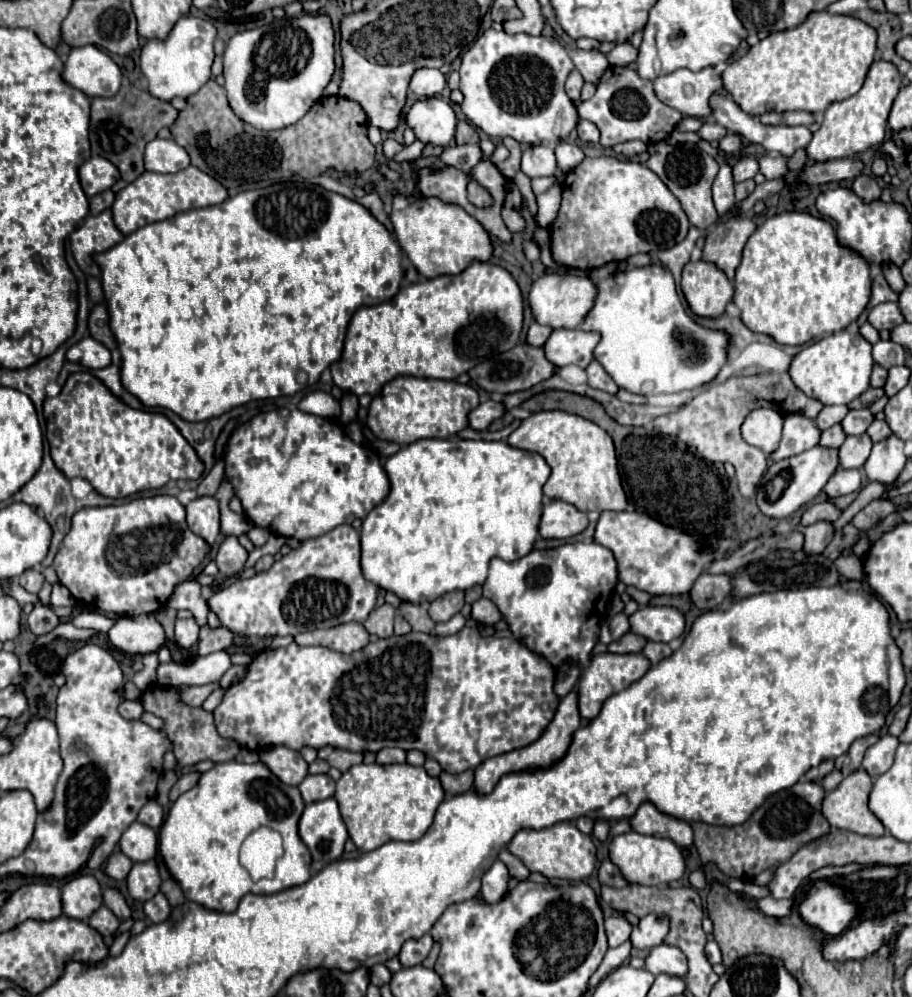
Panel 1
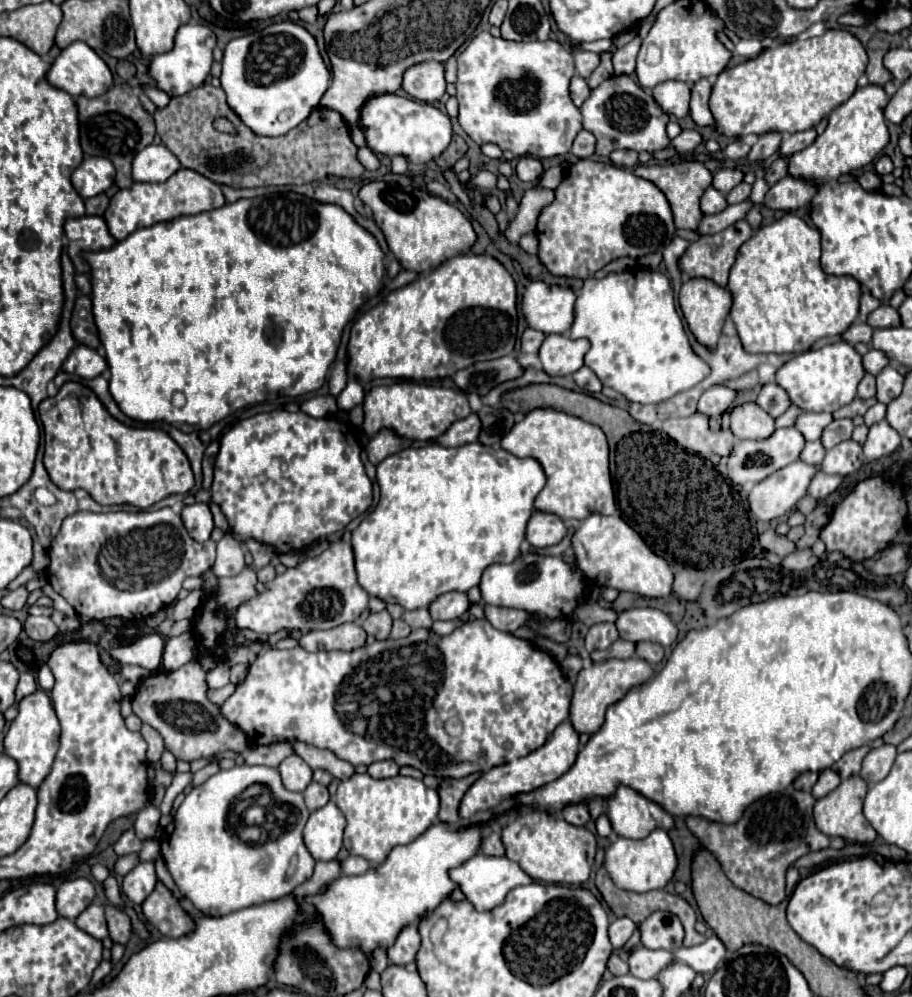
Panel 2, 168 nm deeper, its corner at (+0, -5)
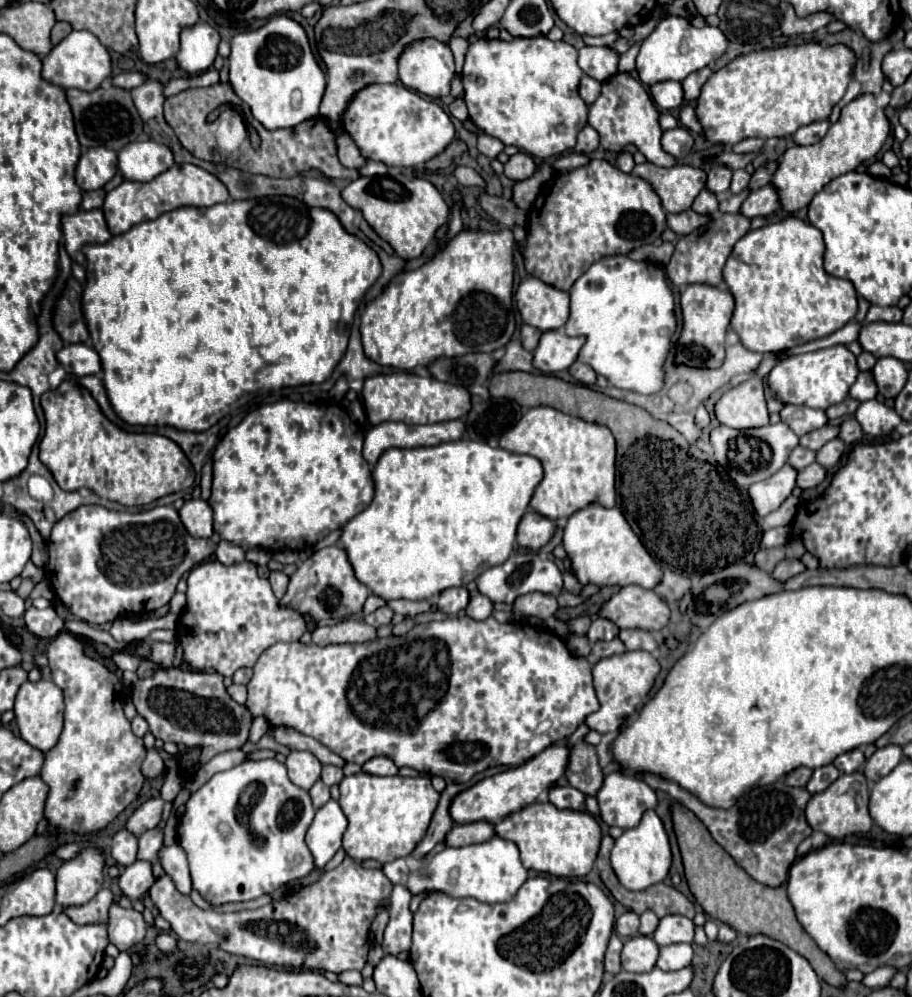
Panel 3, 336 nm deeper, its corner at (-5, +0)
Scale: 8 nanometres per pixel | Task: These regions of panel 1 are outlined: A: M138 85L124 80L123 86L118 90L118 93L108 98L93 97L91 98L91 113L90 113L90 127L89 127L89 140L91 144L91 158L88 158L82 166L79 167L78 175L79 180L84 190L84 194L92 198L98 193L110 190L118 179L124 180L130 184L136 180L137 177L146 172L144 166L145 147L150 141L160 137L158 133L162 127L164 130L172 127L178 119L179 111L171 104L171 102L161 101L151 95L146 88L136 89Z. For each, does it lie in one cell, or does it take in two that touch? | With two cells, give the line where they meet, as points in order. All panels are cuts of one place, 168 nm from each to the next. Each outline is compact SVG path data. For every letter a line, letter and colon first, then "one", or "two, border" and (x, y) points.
A: two, border (92, 155), (100, 155), (103, 158), (107, 158), (117, 168), (121, 177)

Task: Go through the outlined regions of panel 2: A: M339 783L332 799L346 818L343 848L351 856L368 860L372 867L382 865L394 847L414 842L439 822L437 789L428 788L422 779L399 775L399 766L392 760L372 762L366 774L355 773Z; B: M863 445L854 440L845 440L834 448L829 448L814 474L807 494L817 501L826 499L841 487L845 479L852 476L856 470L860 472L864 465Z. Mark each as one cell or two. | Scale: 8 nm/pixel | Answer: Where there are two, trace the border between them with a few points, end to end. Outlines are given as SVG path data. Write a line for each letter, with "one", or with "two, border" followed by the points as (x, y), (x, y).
A: two, border (367, 773), (376, 779), (398, 775)
B: two, border (818, 468), (827, 473), (840, 475), (844, 479)

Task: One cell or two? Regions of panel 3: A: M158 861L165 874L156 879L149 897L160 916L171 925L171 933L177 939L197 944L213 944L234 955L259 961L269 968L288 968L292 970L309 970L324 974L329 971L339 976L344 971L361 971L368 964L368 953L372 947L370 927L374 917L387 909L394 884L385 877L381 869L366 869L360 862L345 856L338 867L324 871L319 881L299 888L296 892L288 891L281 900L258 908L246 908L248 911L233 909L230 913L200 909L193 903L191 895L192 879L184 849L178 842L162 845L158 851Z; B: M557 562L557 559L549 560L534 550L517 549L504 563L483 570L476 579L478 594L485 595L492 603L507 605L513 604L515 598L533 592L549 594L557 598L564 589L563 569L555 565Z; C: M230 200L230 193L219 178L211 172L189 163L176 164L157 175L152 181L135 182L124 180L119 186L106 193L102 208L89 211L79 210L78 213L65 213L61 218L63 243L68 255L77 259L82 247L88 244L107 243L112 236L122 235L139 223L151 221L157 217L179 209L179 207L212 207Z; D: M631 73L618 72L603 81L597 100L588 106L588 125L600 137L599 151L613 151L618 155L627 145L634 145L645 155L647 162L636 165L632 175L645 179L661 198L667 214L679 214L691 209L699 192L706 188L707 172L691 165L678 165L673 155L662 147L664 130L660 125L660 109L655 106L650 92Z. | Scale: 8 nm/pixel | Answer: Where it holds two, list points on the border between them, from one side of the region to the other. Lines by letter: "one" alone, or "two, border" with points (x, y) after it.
A: two, border (165, 874), (180, 892), (188, 896)
B: one
C: two, border (102, 208), (108, 231), (112, 235)
D: two, border (647, 162), (665, 167), (675, 164)

